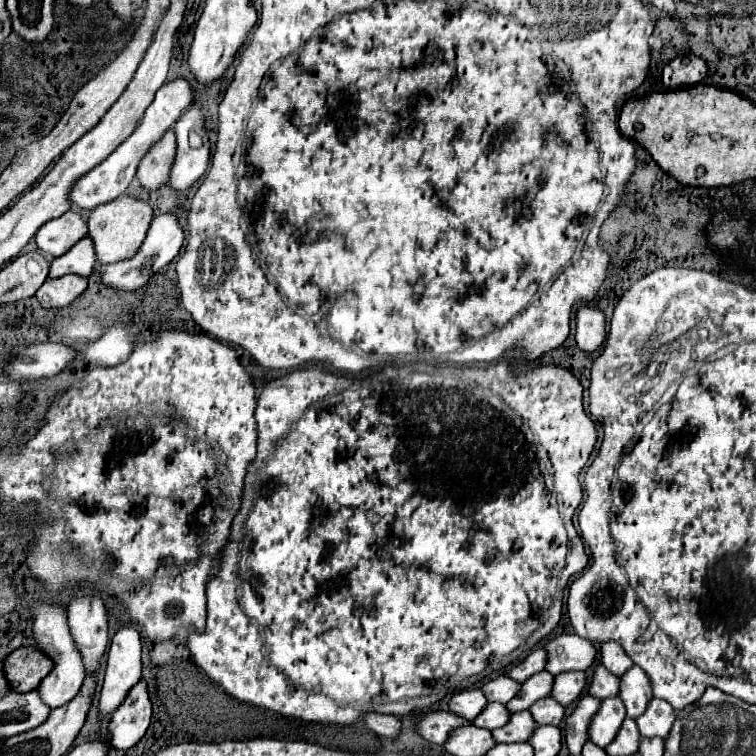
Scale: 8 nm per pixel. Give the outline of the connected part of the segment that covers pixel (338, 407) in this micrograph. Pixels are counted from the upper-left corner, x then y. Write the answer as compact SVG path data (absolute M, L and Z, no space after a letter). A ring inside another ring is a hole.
M499 362L499 364L493 364L493 366L488 366L488 368L487 368L487 369L485 369L485 368L483 368L483 369L480 369L480 368L477 368L477 367L458 367L458 368L455 368L455 366L449 366L449 368L447 368L447 366L445 366L445 368L437 368L437 366L427 366L427 364L421 364L421 366L403 366L403 368L395 368L395 366L387 366L387 368L385 368L385 370L381 370L381 372L373 372L373 374L369 374L369 376L359 376L359 378L347 378L347 376L333 376L333 374L327 374L327 372L323 372L323 370L319 370L319 368L307 368L307 370L297 370L297 372L293 372L293 374L287 374L287 376L283 376L283 378L277 378L277 380L271 380L271 382L269 382L269 384L267 384L267 386L265 386L265 388L263 388L263 392L261 392L261 396L259 396L259 404L257 404L257 410L255 410L255 420L257 420L257 428L259 428L259 446L257 446L257 448L259 448L259 452L257 452L257 460L255 460L255 462L253 462L253 464L251 464L251 466L249 466L249 470L247 470L247 478L245 478L245 492L247 492L247 494L249 494L249 496L253 496L253 508L251 508L251 514L249 514L249 518L247 518L247 536L245 536L245 544L243 544L243 548L231 548L231 546L233 546L233 544L231 544L231 533L230 533L230 538L229 538L229 542L228 542L228 543L227 543L227 545L226 545L226 546L225 546L225 548L224 548L224 550L223 550L223 551L222 551L222 553L221 553L221 574L219 574L219 576L217 576L217 578L211 578L211 580L209 580L209 584L207 584L207 602L209 602L209 604L207 604L207 630L205 630L205 632L203 632L203 634L197 634L197 632L193 632L193 634L191 634L191 636L189 636L189 650L191 650L191 654L193 654L193 658L195 658L195 662L197 662L197 664L199 664L199 666L201 666L201 668L203 668L203 670L205 670L205 672L207 672L207 676L209 676L209 678L211 678L211 680L215 680L215 682L217 682L217 684L221 684L221 686L223 686L223 688L225 688L225 690L227 690L227 692L229 692L229 694L231 694L231 696L235 696L235 698L239 698L239 700L241 700L241 702L249 702L249 704L255 704L255 706L261 706L261 708L267 708L267 710L273 710L273 712L279 712L279 714L285 714L285 716L295 716L295 718L301 718L301 720L307 720L307 722L337 722L337 724L351 724L351 722L355 722L355 720L357 720L357 718L359 718L359 716L361 716L361 714L363 714L363 712L385 712L385 714L397 714L397 716L401 716L401 714L411 714L411 712L417 712L417 710L423 710L423 708L427 708L427 706L431 706L431 704L435 704L435 702L437 702L437 700L439 700L439 698L441 698L441 696L445 696L445 694L449 694L449 692L453 692L453 690L461 690L461 688L463 688L463 686L467 686L467 684L465 684L465 682L461 682L461 680L465 680L465 678L469 678L469 676L475 676L475 674L479 674L479 672L483 672L483 674L485 674L485 670L489 670L489 664L491 664L491 662L493 662L493 660L495 660L495 658L499 658L499 660L501 660L501 658L505 658L505 656L507 656L507 654L511 654L511 652L513 652L513 650L517 650L517 648L521 648L521 646L523 646L523 644L525 644L525 640L527 640L527 638L529 638L529 634L531 634L531 632L533 632L533 630L535 630L535 631L534 631L534 632L533 632L533 633L532 633L532 634L533 634L533 647L534 647L534 646L535 646L535 644L536 644L536 643L538 643L538 642L539 642L539 641L540 641L540 640L542 640L542 639L543 639L543 638L545 638L545 636L547 636L547 635L548 635L548 634L549 634L549 633L551 633L551 630L553 630L553 628L555 628L555 626L557 626L557 622L559 622L559 621L560 621L560 618L561 618L561 615L562 615L562 596L563 596L563 593L564 593L564 588L565 588L565 587L566 587L566 586L567 586L567 584L568 584L568 581L569 581L569 578L571 578L571 576L575 576L575 574L579 574L579 572L581 572L581 570L583 570L583 568L585 568L585 566L587 566L587 562L589 562L589 558L587 558L587 554L585 554L585 546L583 546L583 540L581 540L581 538L579 538L579 534L578 534L578 532L577 532L577 530L576 530L576 529L575 529L575 528L574 528L574 526L573 526L573 523L572 523L572 516L573 516L573 512L575 512L575 510L577 510L577 506L579 506L579 504L581 504L581 498L583 498L583 488L581 488L581 482L579 482L579 474L581 474L581 470L583 470L583 468L585 468L585 464L587 464L587 460L589 460L589 456L591 456L591 452L593 452L593 448L595 448L595 442L597 442L597 430L595 430L595 424L593 424L593 420L591 420L591 418L589 418L589 416L587 416L587 414L585 414L585 410L583 410L583 388L581 388L581 384L579 384L579 380L577 380L577 378L575 378L575 376L573 376L573 374L571 374L571 372L569 372L569 370L563 370L563 368L557 368L557 366L539 366L539 368L537 368L537 370L535 370L535 372L521 372L521 374L519 374L519 372L517 372L517 370L515 370L515 366L513 366L513 364L511 364L511 362ZM475 382L485 382L485 386L489 386L489 390L491 390L491 392L489 392L489 390L481 390L481 386L477 386L477 384L475 384ZM541 475L542 475L542 476L543 476L543 477L544 477L544 478L547 478L547 486L549 486L549 488L551 488L551 490L557 490L557 498L555 498L555 494L553 494L553 492L551 492L551 490L547 490L547 488L545 488L545 484L543 484L543 478L541 478ZM465 504L473 504L473 514L471 514L471 516L473 516L473 528L469 528L469 530L467 530L467 526L463 526L463 522L465 522L465 518L467 518L467 514L465 514L465 512L463 512L463 508L465 508ZM245 566L247 566L247 568L249 568L249 570L251 570L251 574L253 574L253 578L245 578Z

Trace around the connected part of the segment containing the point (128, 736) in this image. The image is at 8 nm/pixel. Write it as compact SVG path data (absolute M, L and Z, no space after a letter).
M141 680L125 698L121 708L111 714L107 724L107 742L115 750L129 750L135 746L151 720L151 700L147 694L147 686Z

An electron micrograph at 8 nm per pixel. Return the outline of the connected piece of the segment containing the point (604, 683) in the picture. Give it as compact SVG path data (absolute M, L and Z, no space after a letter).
M601 664L595 668L595 672L593 672L593 678L591 678L591 682L589 682L589 694L593 694L593 696L597 696L597 698L613 698L613 696L617 696L617 692L619 692L619 678L615 676L615 674L611 674L611 672L607 672Z

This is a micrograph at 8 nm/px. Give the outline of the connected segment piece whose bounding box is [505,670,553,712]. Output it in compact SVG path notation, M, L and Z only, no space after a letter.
M541 670L539 674L533 674L531 678L527 678L521 684L521 694L517 694L517 698L511 698L505 708L509 712L523 712L527 710L533 702L537 702L539 698L545 698L551 694L553 688L553 676L547 670Z

